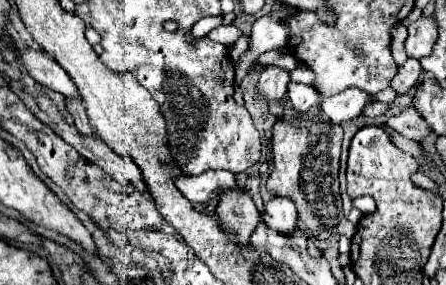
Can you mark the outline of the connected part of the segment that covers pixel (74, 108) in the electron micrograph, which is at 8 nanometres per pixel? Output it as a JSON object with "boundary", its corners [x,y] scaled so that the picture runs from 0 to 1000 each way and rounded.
{"boundary":[[[148,351],[148,372],[152,372],[152,393],[166,414],[166,442],[175,449],[175,463],[184,463],[188,477],[220,484],[220,470],[206,456],[206,442],[197,442],[197,407],[193,407],[193,386],[179,365],[179,351]]]}

